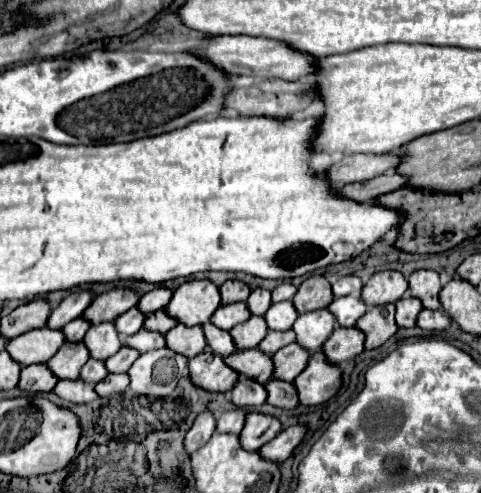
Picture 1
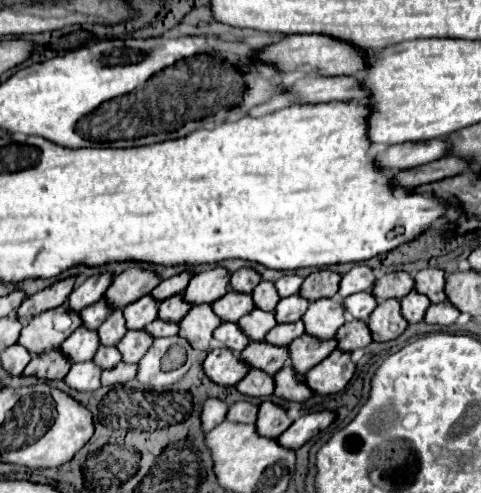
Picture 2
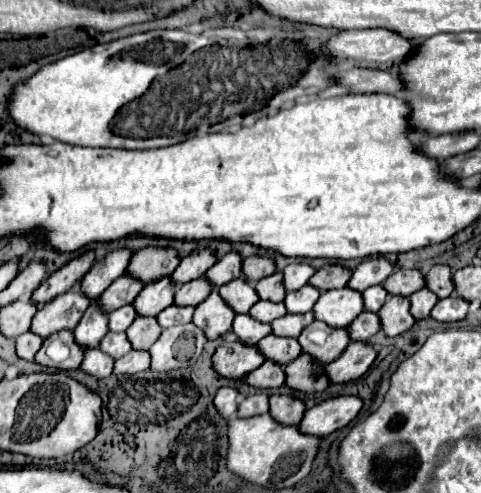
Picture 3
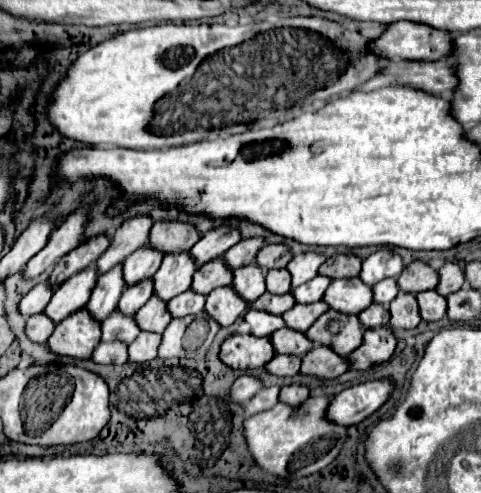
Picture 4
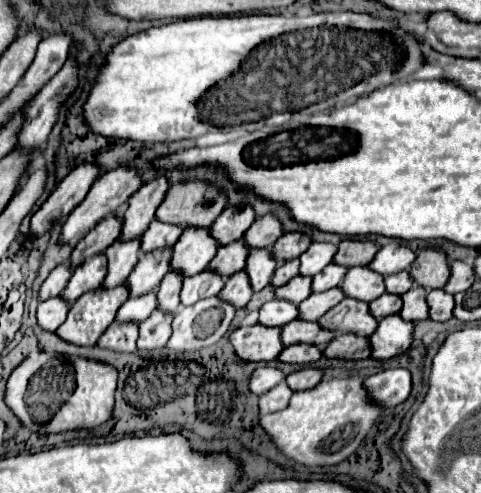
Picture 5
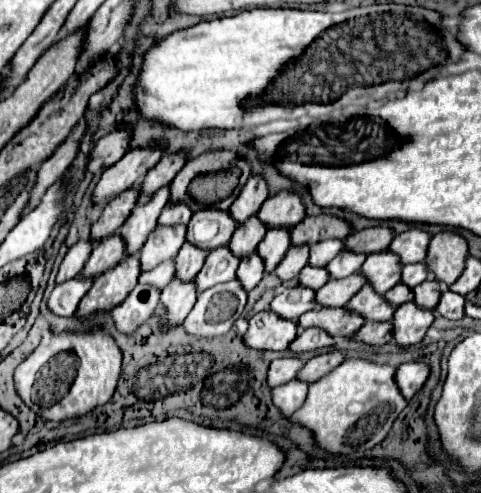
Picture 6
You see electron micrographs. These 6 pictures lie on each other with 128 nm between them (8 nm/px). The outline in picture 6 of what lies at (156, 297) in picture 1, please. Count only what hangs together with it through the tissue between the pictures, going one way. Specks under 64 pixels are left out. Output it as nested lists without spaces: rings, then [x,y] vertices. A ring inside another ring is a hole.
[[[250,176],[246,186],[242,188],[240,196],[230,206],[232,218],[236,222],[244,222],[248,216],[256,214],[260,210],[260,204],[268,198],[268,194],[270,192],[268,192],[268,184],[266,184],[264,176]]]

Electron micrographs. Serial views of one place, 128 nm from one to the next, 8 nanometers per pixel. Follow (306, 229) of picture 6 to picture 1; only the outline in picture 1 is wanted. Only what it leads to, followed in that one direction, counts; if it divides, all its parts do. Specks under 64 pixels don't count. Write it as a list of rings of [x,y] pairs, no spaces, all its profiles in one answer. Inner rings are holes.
[[[228,280],[220,286],[220,294],[222,294],[222,304],[240,302],[250,296],[250,286],[242,280]]]

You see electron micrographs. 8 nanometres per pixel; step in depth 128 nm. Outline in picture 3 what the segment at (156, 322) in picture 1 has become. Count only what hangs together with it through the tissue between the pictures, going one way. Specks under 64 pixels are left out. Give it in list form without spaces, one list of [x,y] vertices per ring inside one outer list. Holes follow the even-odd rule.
[[[206,276],[198,278],[198,280],[190,280],[190,282],[182,284],[176,290],[174,304],[180,304],[180,306],[198,306],[204,298],[208,298],[212,288],[214,286],[212,286],[212,282]]]

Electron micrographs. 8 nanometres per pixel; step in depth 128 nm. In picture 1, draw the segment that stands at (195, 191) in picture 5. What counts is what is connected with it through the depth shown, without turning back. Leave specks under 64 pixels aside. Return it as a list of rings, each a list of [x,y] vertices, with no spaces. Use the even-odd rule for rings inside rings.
[[[112,288],[104,294],[98,294],[94,298],[94,304],[90,304],[84,312],[84,318],[88,318],[92,324],[110,322],[116,320],[120,314],[136,306],[140,300],[140,292],[132,288]]]

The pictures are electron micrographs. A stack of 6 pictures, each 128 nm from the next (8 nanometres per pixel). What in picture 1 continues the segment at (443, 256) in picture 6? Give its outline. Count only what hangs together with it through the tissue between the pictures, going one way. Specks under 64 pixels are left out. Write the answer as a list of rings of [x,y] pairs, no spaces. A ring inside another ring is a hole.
[[[388,270],[374,274],[362,288],[362,300],[368,306],[398,302],[408,290],[408,282],[400,272]]]

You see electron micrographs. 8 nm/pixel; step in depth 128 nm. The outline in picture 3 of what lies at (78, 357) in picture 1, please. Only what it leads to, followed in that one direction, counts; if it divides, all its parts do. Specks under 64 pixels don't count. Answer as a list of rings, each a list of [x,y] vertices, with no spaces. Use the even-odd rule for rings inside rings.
[[[94,298],[84,312],[80,324],[74,328],[76,342],[86,348],[96,348],[102,336],[108,332],[108,314],[100,308],[98,298]]]

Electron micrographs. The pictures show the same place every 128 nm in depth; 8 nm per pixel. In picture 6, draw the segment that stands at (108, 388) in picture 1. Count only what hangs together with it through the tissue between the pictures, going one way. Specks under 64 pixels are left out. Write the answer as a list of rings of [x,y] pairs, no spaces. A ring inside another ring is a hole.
[[[172,276],[168,286],[162,290],[162,298],[160,298],[160,302],[168,310],[164,326],[170,328],[180,324],[192,310],[196,296],[198,296],[196,280],[178,280],[176,276]]]

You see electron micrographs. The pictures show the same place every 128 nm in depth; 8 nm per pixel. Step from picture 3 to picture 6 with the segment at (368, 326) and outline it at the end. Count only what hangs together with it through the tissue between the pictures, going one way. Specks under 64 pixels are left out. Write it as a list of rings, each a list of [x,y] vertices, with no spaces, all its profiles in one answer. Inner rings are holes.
[[[396,284],[394,288],[390,288],[386,294],[384,294],[384,298],[390,302],[390,304],[394,304],[394,306],[400,306],[400,304],[404,304],[404,302],[412,302],[414,300],[414,292],[412,292],[412,288],[410,286],[406,286],[406,284]]]

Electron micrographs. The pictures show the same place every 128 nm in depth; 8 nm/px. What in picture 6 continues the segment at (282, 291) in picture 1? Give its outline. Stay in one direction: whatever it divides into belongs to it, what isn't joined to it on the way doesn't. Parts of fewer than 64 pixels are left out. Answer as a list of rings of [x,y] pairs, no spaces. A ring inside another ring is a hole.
[[[322,240],[310,246],[310,262],[312,266],[326,266],[342,248],[342,240]]]

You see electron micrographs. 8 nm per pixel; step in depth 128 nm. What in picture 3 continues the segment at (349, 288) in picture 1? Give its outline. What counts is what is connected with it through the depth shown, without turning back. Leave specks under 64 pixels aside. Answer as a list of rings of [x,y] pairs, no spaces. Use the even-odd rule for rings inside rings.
[[[372,256],[368,260],[362,260],[356,266],[356,272],[352,274],[348,286],[364,292],[370,286],[384,284],[384,280],[392,274],[392,270],[394,270],[394,266],[392,266],[392,262],[388,258],[384,258],[384,256]]]

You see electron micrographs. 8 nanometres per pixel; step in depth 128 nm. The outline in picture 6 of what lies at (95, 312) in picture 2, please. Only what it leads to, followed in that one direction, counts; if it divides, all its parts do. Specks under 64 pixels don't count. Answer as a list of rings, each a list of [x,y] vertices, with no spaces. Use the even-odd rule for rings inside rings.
[[[168,202],[158,218],[158,224],[188,224],[192,216],[192,210],[188,208],[186,202]]]

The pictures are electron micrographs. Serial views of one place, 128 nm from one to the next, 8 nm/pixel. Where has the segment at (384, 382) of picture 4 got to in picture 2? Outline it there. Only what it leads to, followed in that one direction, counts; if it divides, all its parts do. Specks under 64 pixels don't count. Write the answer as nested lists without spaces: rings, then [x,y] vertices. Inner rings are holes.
[[[322,410],[322,412],[310,412],[300,416],[278,440],[280,444],[288,448],[300,448],[304,442],[326,430],[330,424],[334,424],[336,412],[334,410]]]

